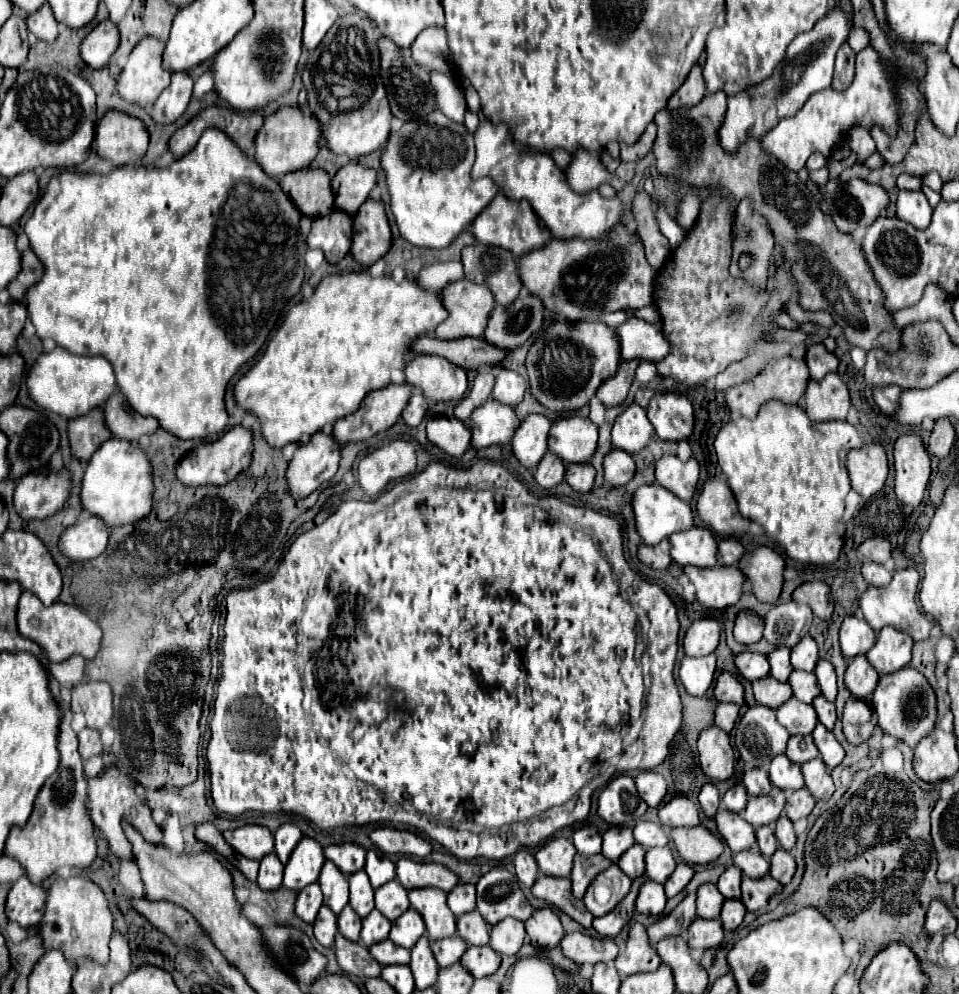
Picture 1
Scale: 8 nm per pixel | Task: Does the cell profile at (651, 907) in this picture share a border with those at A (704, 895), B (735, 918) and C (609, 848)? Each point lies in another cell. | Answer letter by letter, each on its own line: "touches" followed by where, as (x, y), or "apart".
A: apart
B: apart
C: apart

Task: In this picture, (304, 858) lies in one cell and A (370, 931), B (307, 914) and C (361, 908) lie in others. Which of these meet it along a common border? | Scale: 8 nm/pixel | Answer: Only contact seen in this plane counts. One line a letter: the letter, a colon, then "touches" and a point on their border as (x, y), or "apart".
A: apart
B: touches (305, 886)
C: apart

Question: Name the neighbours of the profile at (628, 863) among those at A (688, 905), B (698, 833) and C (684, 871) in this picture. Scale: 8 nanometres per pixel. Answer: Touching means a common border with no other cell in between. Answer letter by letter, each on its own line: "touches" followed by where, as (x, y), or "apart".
A: apart
B: apart
C: apart

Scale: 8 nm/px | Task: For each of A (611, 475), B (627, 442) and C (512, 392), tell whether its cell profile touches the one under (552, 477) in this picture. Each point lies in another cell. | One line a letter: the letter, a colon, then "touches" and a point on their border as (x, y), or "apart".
A: apart
B: apart
C: apart

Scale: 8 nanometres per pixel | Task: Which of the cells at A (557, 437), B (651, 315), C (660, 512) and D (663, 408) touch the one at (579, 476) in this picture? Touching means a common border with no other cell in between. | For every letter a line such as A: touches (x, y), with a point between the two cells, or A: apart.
A: touches (578, 463)
B: apart
C: apart
D: apart

